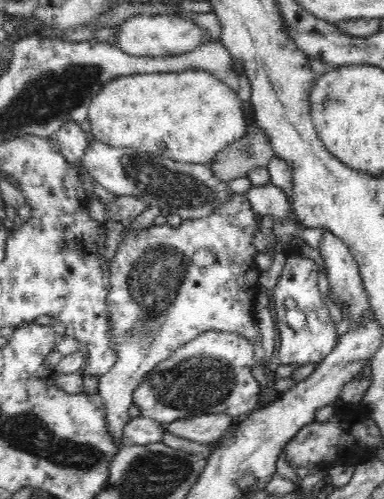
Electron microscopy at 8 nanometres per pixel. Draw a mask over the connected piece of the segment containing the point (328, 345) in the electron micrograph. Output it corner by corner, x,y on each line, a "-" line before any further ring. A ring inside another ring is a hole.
289,246
290,254
282,269
278,282
272,288
274,306
276,308
276,322
280,332
280,348
278,348
278,358
280,364
291,364
294,370
304,364
318,364
326,358
336,346
336,326
331,318
336,310
330,301
324,297
318,289
318,265
314,260
300,255
298,248
-
290,306
296,306
306,316
306,324
300,330
292,330
288,326
286,310

